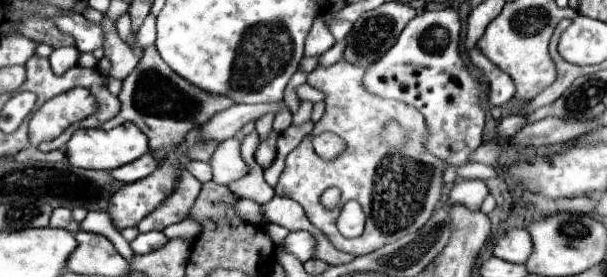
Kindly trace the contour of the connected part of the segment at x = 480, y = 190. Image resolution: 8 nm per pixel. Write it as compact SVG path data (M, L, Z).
M458 179L450 191L450 199L458 199L468 207L480 207L486 195L490 195L490 189L478 179Z

